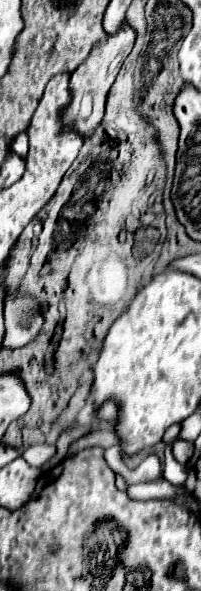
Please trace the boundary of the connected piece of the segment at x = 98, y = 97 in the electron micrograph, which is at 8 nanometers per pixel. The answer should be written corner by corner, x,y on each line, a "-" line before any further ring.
123,24
119,32
115,32
113,36
107,36
105,40
97,42
89,54
89,58
71,74
71,104
65,108
63,112
63,122
73,130
81,132
83,136
87,136
89,132
93,132
93,128
99,126
103,110
105,110
105,100
107,100
107,92
111,88
111,84
115,82
115,76
119,74
125,58
131,54
135,44
135,30
129,24

